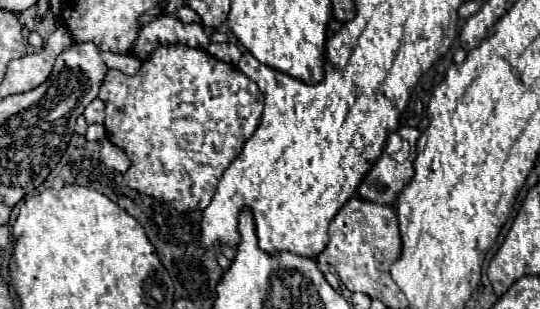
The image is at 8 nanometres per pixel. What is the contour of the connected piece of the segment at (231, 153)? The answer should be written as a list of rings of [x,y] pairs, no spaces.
[[[183,45],[159,47],[133,77],[113,69],[107,71],[99,99],[105,103],[105,129],[109,141],[123,149],[133,163],[123,175],[125,183],[139,193],[171,203],[177,211],[195,211],[209,205],[219,177],[243,151],[243,145],[255,133],[263,111],[261,91],[239,69],[215,59],[203,49]]]

